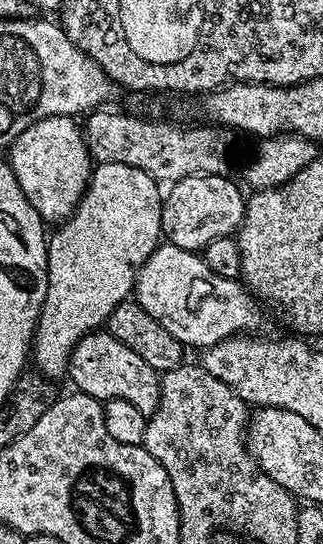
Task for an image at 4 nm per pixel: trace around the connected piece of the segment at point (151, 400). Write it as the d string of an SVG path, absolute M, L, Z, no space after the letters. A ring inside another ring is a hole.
M108 332L86 334L78 341L70 357L68 378L69 381L74 381L73 389L77 393L92 396L103 404L108 400L128 400L128 404L134 405L140 412L144 412L148 416L152 412L156 412L156 408L160 404L159 371L144 364L144 360L140 360L140 356L136 356L136 352L132 352L132 348L128 348L120 340L116 340L116 336L112 336Z

